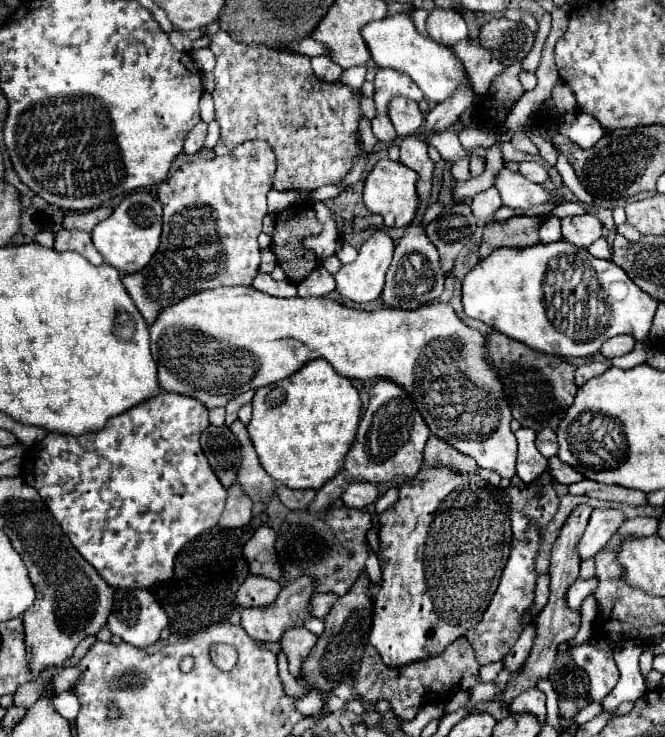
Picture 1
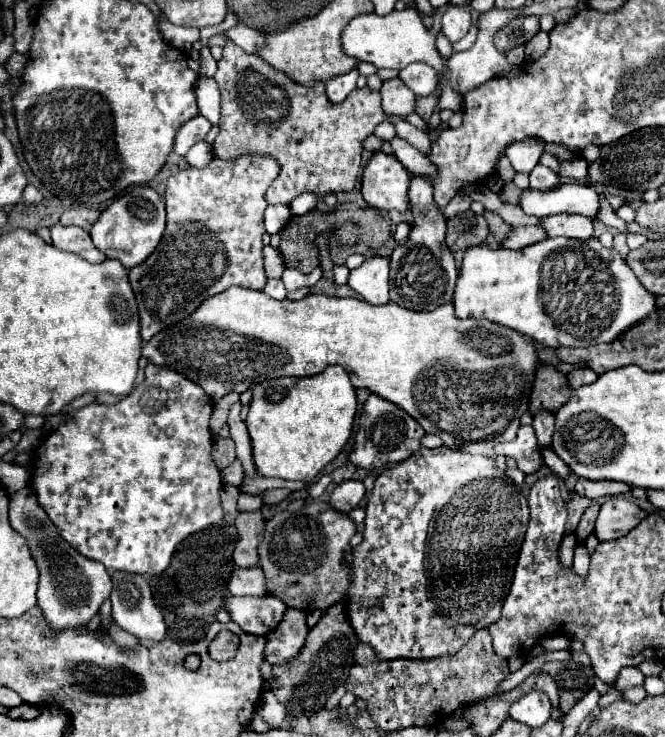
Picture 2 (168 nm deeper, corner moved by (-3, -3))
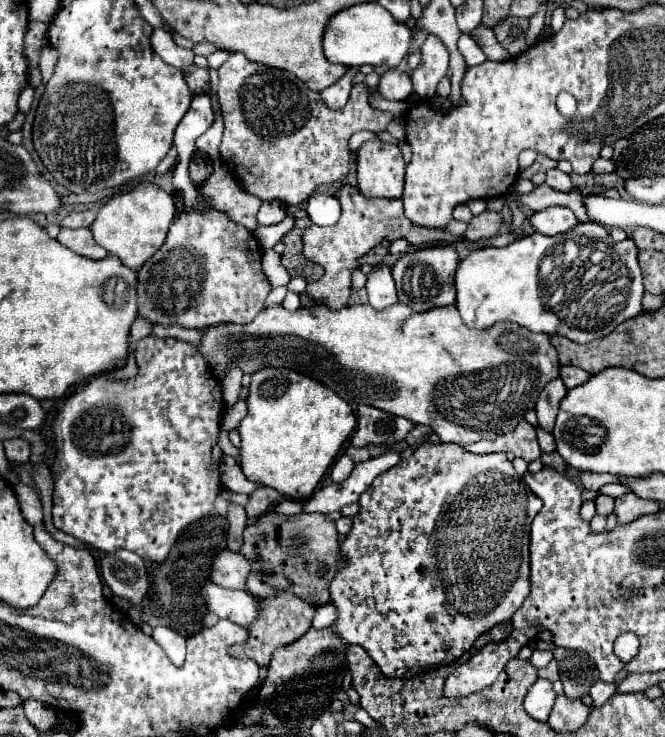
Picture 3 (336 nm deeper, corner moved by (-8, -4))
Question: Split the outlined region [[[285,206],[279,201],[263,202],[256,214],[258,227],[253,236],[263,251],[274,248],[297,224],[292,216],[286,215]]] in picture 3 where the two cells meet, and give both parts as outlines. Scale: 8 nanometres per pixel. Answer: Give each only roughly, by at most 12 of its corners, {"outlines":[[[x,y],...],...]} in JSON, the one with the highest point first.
{"outlines":[[[263,202],[258,225],[273,225],[286,216],[285,203]],[[286,215],[273,225],[258,225],[253,233],[263,251],[274,248],[297,223]]]}

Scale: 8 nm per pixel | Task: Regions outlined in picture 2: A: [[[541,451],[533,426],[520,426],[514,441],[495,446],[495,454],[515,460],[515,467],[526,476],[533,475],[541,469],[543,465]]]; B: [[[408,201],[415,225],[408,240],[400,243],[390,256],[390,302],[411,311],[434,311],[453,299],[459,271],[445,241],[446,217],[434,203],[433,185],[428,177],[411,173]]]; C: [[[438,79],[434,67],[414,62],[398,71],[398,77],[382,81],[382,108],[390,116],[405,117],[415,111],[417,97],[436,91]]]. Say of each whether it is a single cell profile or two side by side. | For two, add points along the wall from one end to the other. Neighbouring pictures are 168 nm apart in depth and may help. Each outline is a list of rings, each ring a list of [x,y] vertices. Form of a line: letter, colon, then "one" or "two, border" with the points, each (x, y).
A: one
B: one
C: two, border (397, 78), (407, 87), (416, 97)

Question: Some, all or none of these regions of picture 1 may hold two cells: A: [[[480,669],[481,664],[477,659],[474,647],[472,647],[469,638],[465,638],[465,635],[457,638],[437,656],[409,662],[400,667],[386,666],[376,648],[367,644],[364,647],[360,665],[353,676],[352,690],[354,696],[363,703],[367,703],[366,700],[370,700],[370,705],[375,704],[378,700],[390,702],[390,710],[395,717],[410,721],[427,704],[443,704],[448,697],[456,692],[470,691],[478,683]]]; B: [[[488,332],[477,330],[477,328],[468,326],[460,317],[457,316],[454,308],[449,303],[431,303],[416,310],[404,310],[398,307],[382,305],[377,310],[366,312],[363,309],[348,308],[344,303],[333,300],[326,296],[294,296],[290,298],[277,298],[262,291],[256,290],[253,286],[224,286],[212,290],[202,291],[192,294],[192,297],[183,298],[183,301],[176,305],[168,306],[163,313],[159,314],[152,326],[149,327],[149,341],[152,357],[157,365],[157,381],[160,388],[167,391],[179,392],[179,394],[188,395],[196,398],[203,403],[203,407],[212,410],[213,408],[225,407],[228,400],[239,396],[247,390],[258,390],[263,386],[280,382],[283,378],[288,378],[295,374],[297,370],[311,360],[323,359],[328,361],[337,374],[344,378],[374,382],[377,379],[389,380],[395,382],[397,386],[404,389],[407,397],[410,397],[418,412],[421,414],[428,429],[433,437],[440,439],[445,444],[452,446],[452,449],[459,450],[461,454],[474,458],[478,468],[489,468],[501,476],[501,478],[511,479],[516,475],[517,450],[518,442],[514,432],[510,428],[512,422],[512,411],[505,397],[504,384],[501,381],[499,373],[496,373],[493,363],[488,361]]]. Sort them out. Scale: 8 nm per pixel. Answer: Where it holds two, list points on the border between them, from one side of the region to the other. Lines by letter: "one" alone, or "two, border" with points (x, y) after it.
A: one
B: one

